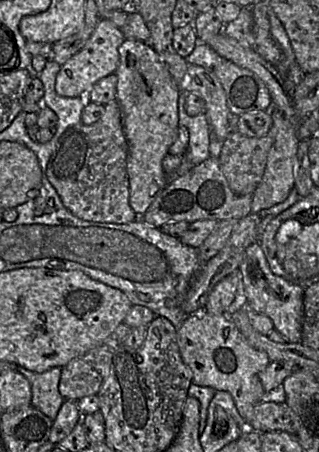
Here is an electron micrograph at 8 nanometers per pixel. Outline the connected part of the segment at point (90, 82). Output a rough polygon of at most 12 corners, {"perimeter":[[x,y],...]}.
{"perimeter":[[101,18],[60,67],[57,94],[88,93],[119,66],[120,28]]}

